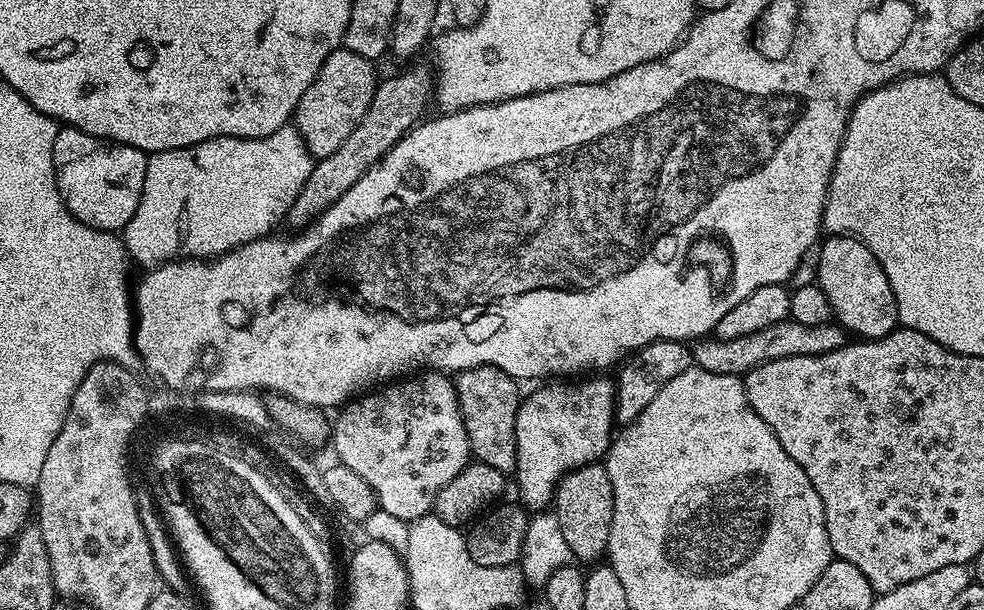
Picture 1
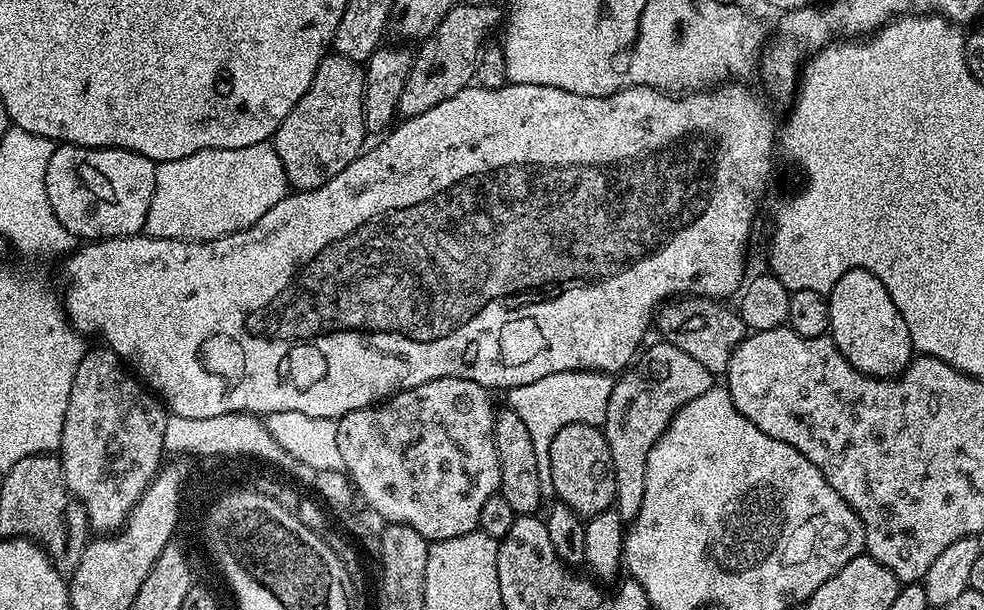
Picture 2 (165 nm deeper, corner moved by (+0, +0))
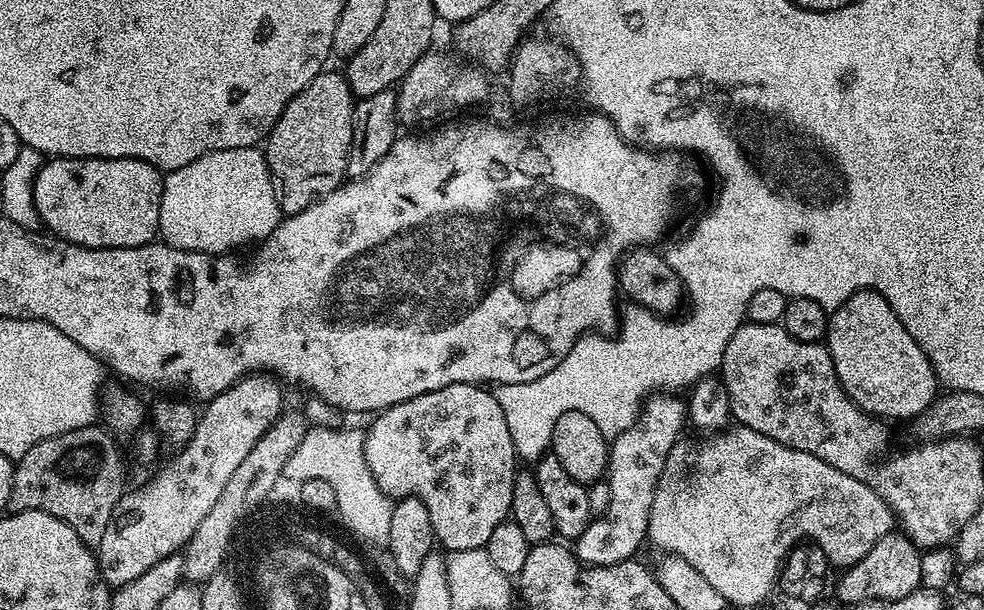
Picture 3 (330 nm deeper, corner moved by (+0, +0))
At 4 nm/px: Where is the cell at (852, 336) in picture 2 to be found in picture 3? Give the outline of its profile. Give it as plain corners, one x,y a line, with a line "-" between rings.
856,292
834,309
828,317
826,347
845,394
872,416
885,422
908,422
924,415
937,399
932,363
882,294

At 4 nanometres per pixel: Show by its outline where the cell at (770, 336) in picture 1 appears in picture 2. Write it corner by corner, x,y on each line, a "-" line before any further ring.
694,296
694,302
685,302
680,298
680,306
669,306
664,302
658,309
662,313
662,322
654,322
654,326
662,326
662,330
666,330
658,333
661,341
673,344
683,353
690,354
713,374
727,373
730,358
746,335
744,320
739,311
732,309
731,312
720,304
723,303
705,296

